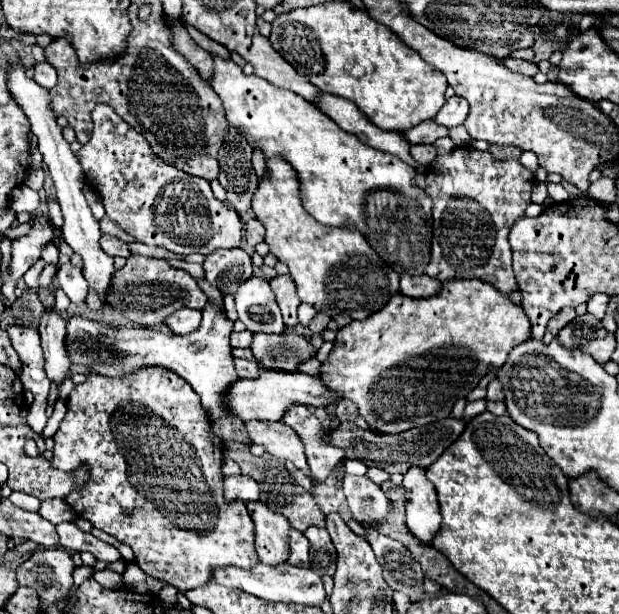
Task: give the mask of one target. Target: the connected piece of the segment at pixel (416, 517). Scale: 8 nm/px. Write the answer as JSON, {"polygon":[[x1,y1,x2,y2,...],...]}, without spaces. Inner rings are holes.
{"polygon":[[411,467,401,485,405,489,405,525,417,539,431,543,437,531,441,531,435,487,425,479,425,469,421,467]]}

